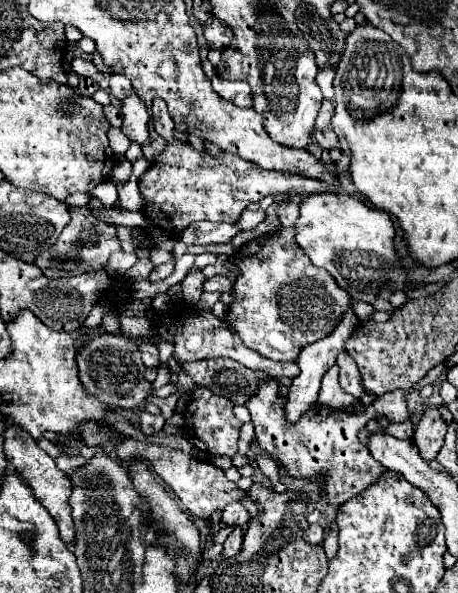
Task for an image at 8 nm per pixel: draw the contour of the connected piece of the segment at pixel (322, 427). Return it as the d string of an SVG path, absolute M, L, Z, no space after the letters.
M268 380L258 386L256 394L244 404L252 414L256 440L264 452L286 466L290 476L322 478L328 502L332 506L340 506L348 498L360 494L382 472L380 462L374 462L374 458L370 458L370 452L366 450L366 444L360 444L358 440L358 432L366 426L366 422L379 416L387 418L389 424L406 422L410 418L406 410L406 392L394 390L390 394L378 396L368 408L364 408L364 414L346 414L314 404L310 410L306 410L306 414L302 414L298 422L294 422L294 426L286 426L286 398L278 394L278 388L278 382Z

